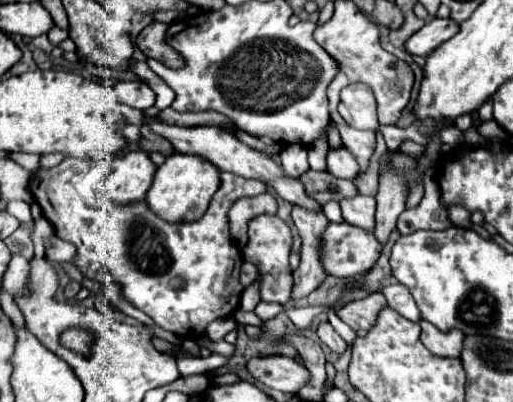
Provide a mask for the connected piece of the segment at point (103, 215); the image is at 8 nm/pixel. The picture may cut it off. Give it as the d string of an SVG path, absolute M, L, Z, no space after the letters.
M115 156L103 158L100 162L89 162L89 160L81 160L81 158L64 158L59 166L55 166L55 168L37 170L35 176L33 176L33 196L35 196L37 204L39 204L41 210L43 210L43 216L53 224L55 234L57 234L61 240L67 240L67 242L71 242L71 244L77 246L77 256L75 256L73 262L79 266L79 270L81 270L87 278L99 280L99 282L103 282L103 284L107 284L107 282L119 284L123 296L125 296L133 306L137 306L137 308L143 310L147 316L151 316L163 330L169 330L169 332L173 332L173 334L177 334L177 336L181 336L181 338L197 340L197 338L201 338L201 336L205 334L205 328L207 328L213 320L217 320L217 318L229 318L229 316L233 316L233 312L239 308L239 298L241 298L241 294L243 294L243 290L245 290L245 286L239 282L239 264L243 264L243 256L241 256L241 250L237 248L235 240L231 238L231 232L229 232L229 216L227 216L227 214L229 214L231 206L233 206L239 198L259 196L261 192L267 192L267 186L265 186L263 182L259 182L259 180L249 180L249 178L241 178L241 176L231 174L231 172L221 172L221 186L219 186L219 190L215 192L215 196L213 196L213 200L211 200L211 206L209 206L207 214L205 214L201 220L197 220L197 222L193 222L193 224L165 224L163 220L157 220L157 216L153 216L153 212L149 212L149 208L145 208L145 202L123 206L123 204L113 204L113 202L107 198L107 176L109 176L109 170L111 170L109 166L111 166L111 160L113 160L113 158L115 158Z

